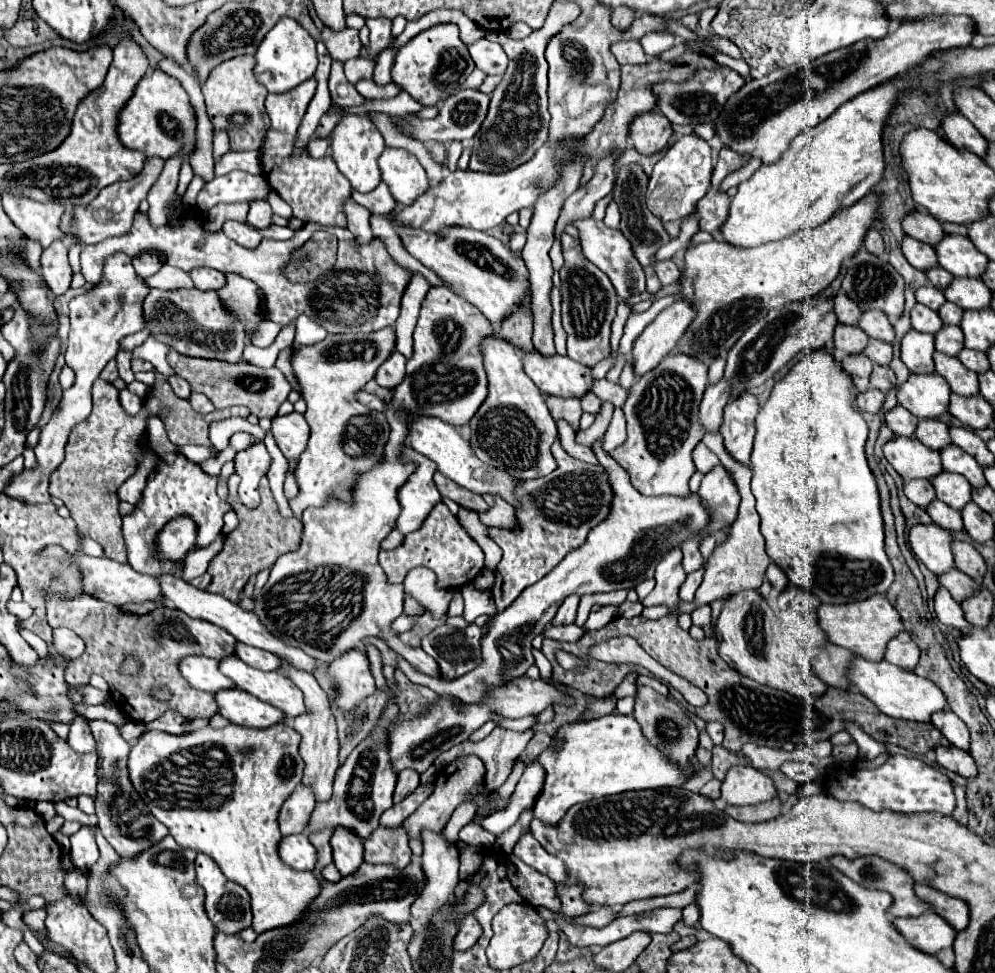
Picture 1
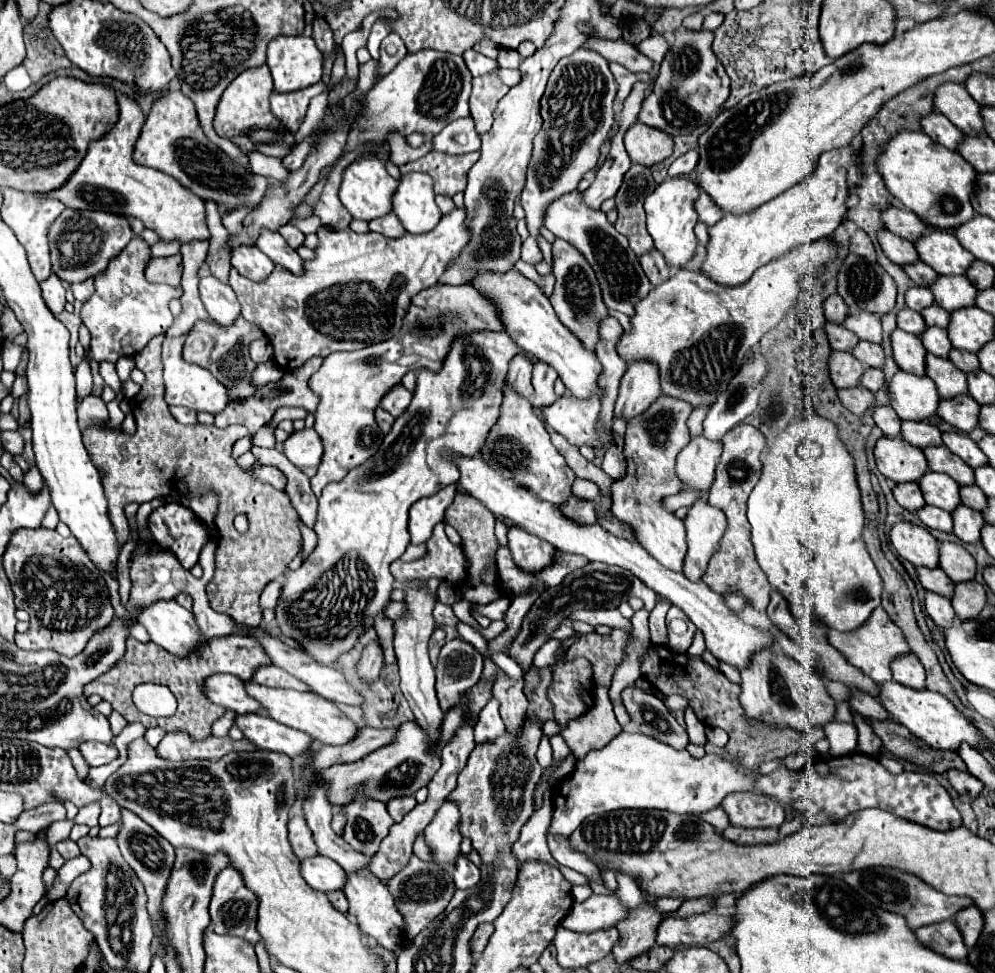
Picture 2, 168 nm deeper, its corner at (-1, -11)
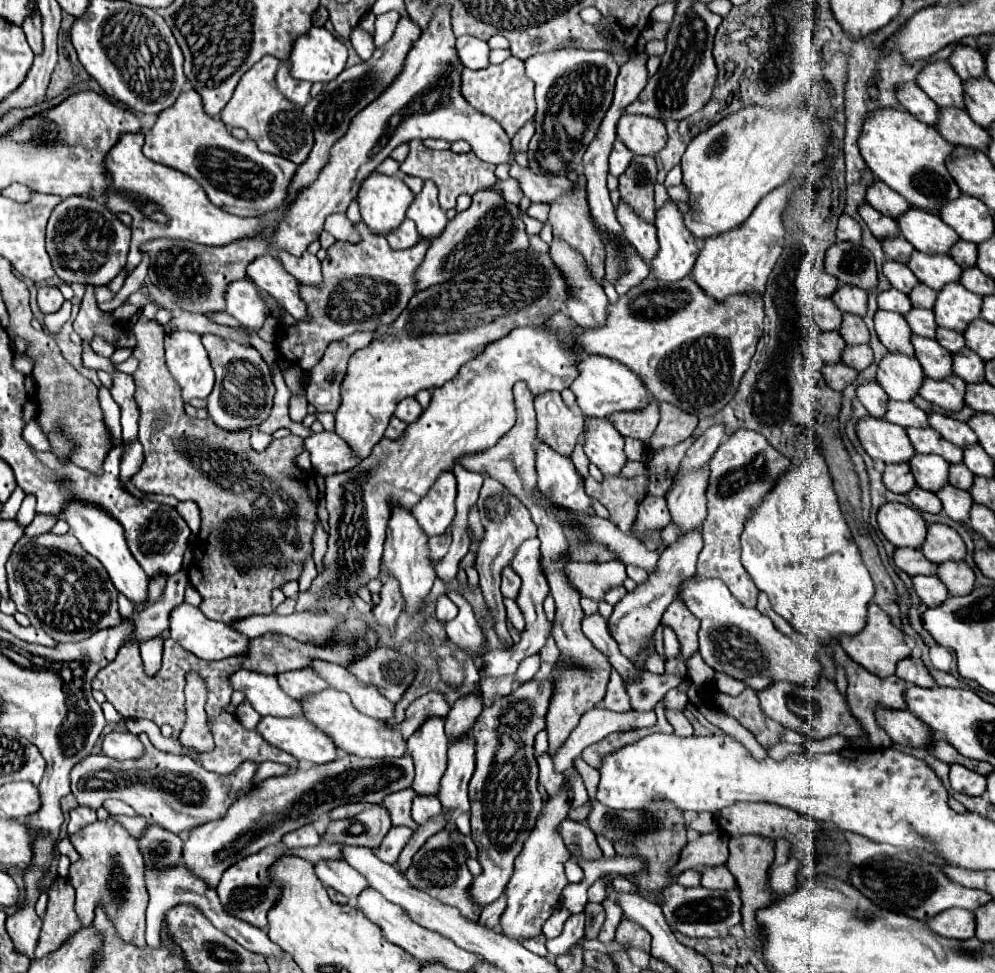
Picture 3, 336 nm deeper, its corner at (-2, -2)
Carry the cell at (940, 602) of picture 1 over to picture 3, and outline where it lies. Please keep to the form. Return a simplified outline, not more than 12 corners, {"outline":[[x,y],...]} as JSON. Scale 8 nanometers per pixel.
{"outline":[[914,576],[920,600],[930,608],[948,598],[938,576]]}

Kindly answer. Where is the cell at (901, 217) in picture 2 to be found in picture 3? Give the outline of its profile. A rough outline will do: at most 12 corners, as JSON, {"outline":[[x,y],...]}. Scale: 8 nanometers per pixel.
{"outline":[[880,180],[866,190],[866,202],[898,218],[910,208],[904,196]]}

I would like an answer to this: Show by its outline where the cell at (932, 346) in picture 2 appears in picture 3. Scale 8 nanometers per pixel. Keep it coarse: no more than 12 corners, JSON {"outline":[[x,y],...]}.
{"outline":[[912,308],[906,316],[910,330],[934,338],[936,320],[932,310]]}

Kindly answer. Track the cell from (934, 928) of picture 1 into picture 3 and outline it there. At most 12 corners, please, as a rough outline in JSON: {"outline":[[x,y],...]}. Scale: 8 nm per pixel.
{"outline":[[950,908],[928,926],[946,938],[966,940],[976,934],[970,910]]}

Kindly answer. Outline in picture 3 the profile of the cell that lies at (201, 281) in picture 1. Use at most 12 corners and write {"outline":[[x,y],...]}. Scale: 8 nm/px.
{"outline":[[250,280],[228,286],[226,312],[260,330],[270,308]]}

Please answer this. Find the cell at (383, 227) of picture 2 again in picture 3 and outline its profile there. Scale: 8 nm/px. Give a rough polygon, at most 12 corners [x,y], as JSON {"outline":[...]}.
{"outline":[[408,218],[386,240],[394,250],[406,250],[420,240]]}

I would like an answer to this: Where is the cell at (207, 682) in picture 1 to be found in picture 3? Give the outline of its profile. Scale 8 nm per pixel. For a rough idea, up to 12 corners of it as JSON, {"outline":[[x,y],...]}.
{"outline":[[250,670],[230,676],[262,716],[302,716],[276,682]]}

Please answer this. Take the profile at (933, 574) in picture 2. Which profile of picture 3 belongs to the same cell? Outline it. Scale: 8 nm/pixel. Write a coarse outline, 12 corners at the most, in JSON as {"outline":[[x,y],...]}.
{"outline":[[896,548],[892,560],[908,576],[932,576],[920,550]]}

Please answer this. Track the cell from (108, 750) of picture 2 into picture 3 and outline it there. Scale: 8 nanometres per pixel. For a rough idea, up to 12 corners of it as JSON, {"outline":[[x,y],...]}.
{"outline":[[112,732],[102,742],[102,754],[132,760],[144,754],[138,736]]}

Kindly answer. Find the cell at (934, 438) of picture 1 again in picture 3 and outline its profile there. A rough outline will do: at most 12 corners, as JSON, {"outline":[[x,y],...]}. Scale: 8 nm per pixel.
{"outline":[[888,400],[884,418],[902,428],[926,428],[914,402]]}

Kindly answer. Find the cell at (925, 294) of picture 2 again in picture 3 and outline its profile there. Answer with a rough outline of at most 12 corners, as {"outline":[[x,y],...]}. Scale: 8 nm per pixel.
{"outline":[[886,260],[882,274],[904,294],[916,284],[906,264]]}

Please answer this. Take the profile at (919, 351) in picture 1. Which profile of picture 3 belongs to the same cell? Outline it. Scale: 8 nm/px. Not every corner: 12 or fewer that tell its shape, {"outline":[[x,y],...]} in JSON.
{"outline":[[878,310],[874,330],[890,352],[914,356],[904,316]]}

